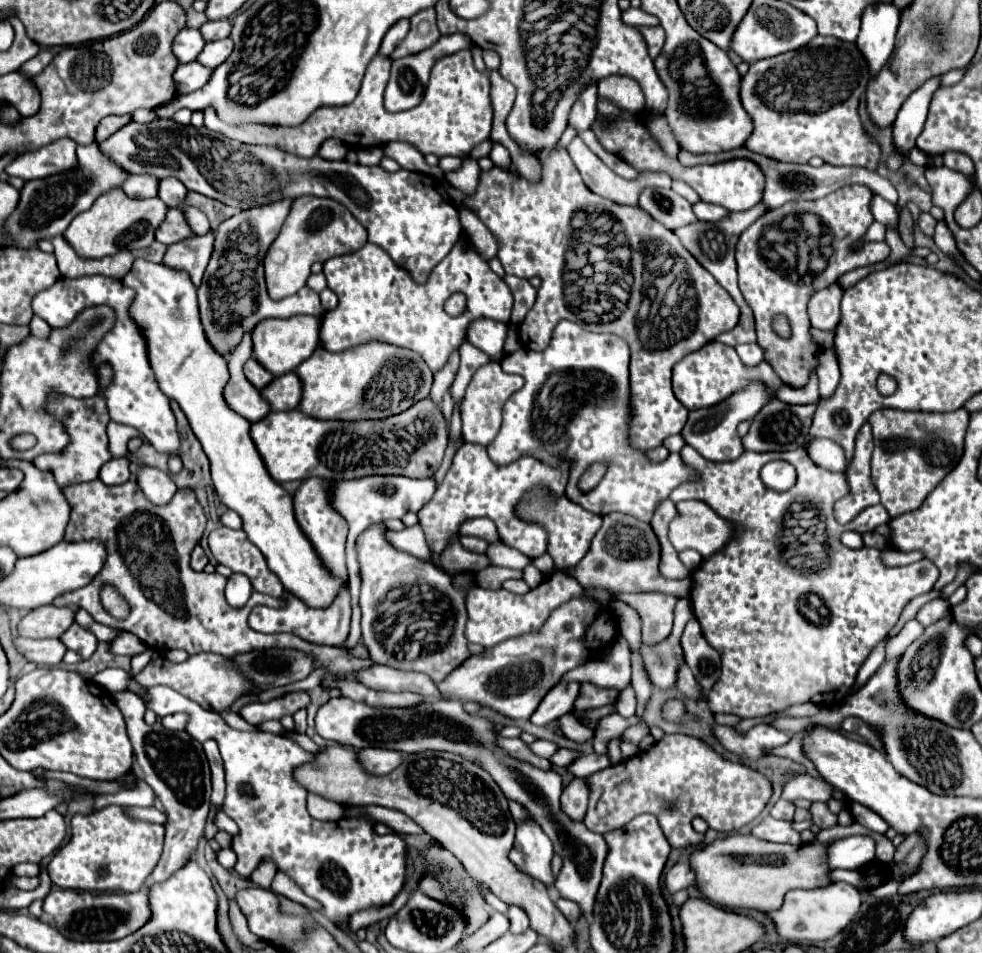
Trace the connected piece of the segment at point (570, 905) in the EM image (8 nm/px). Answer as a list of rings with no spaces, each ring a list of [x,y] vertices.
[[[558,898],[556,900],[556,906],[560,908],[560,912],[570,920],[570,922],[576,922],[580,916],[582,916],[582,910],[580,910],[580,906],[576,904],[576,902],[572,902],[572,900],[564,900],[564,898]]]

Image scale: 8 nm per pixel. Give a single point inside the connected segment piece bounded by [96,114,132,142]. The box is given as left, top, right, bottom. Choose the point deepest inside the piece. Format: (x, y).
(109, 125)

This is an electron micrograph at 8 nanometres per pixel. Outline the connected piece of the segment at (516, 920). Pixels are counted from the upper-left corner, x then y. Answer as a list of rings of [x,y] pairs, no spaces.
[[[510,904],[510,906],[508,906],[508,914],[506,914],[506,916],[510,918],[510,932],[520,934],[520,932],[528,930],[528,916],[526,916],[526,912],[524,912],[520,906]]]

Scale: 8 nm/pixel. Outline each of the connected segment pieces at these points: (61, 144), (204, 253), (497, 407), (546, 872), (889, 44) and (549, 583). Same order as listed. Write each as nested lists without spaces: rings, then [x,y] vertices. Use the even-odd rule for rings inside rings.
[[[62,138],[52,142],[52,146],[44,146],[44,150],[34,150],[32,154],[24,154],[24,158],[16,158],[12,164],[6,166],[6,172],[24,180],[38,180],[52,174],[62,174],[76,168],[74,150],[76,144],[68,138]]]
[[[212,234],[188,238],[188,242],[176,242],[168,246],[164,264],[172,270],[186,272],[192,278],[192,282],[202,282],[204,270],[212,254],[212,244],[214,244]]]
[[[495,362],[492,368],[478,368],[472,376],[470,386],[466,388],[466,396],[462,402],[462,434],[466,442],[476,442],[488,446],[492,438],[496,438],[502,424],[502,406],[504,402],[524,386],[524,378],[502,372],[500,363]]]
[[[526,818],[524,822],[516,824],[516,840],[510,858],[512,862],[516,862],[516,866],[520,866],[520,870],[526,870],[526,874],[532,874],[546,886],[552,886],[554,884],[550,870],[552,856],[554,856],[552,842],[534,820]]]
[[[868,6],[862,18],[862,30],[856,40],[858,50],[868,62],[870,78],[874,78],[888,62],[894,50],[894,36],[900,24],[898,8],[892,6]]]
[[[562,572],[554,574],[548,580],[542,580],[542,584],[538,588],[534,588],[534,596],[510,594],[504,588],[484,590],[480,586],[474,586],[468,590],[468,596],[466,596],[466,606],[468,606],[466,638],[470,642],[482,644],[484,648],[492,648],[508,638],[528,634],[532,630],[538,630],[554,608],[558,608],[560,604],[568,602],[574,596],[580,596],[582,592],[584,592],[584,588],[572,576],[566,576]]]

